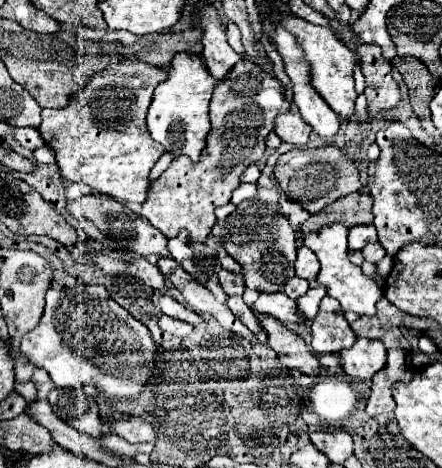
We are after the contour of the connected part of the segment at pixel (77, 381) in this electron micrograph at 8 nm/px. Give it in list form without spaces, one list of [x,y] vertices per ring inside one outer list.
[[[89,284],[81,288],[49,288],[45,296],[45,312],[39,324],[21,339],[20,354],[27,356],[31,364],[45,368],[57,386],[75,388],[87,382],[107,398],[137,398],[137,392],[141,392],[141,386],[145,386],[145,376],[149,376],[155,370],[157,350],[149,330],[115,300],[111,300],[107,290],[99,284]]]

